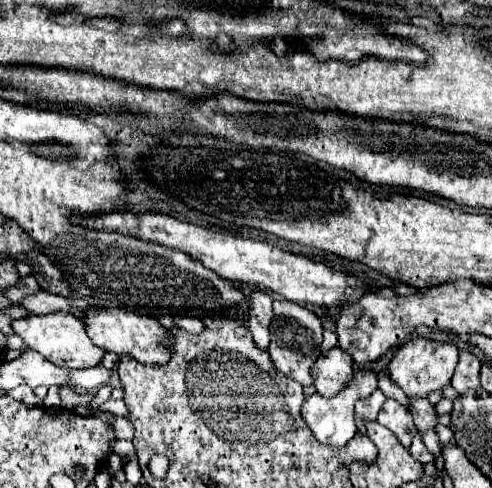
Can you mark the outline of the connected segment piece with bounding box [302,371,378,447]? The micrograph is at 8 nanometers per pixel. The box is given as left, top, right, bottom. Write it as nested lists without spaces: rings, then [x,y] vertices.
[[[354,371],[352,379],[348,385],[344,385],[344,389],[340,389],[340,393],[336,393],[334,397],[322,397],[320,393],[314,393],[312,397],[308,397],[302,405],[302,415],[308,423],[308,427],[312,429],[314,437],[320,443],[328,443],[328,445],[336,445],[342,447],[346,445],[354,435],[356,435],[356,423],[354,423],[354,403],[358,399],[368,397],[370,393],[374,393],[378,389],[378,375],[374,371]]]

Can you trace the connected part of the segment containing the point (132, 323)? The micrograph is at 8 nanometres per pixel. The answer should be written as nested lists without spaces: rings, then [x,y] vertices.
[[[92,307],[88,313],[84,313],[82,321],[86,325],[86,333],[92,339],[92,343],[102,347],[104,351],[112,351],[116,355],[128,353],[136,357],[140,363],[156,363],[156,365],[164,365],[172,355],[172,351],[162,343],[168,331],[154,317],[116,307]]]

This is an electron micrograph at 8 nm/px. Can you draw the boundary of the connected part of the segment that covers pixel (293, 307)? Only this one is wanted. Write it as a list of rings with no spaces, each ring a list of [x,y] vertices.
[[[276,299],[272,303],[272,325],[270,325],[270,345],[268,353],[272,357],[272,363],[280,373],[284,373],[288,379],[300,383],[300,385],[312,385],[310,367],[316,363],[316,357],[320,357],[320,345],[322,345],[322,323],[320,319],[308,311],[306,307],[300,307],[286,299]]]

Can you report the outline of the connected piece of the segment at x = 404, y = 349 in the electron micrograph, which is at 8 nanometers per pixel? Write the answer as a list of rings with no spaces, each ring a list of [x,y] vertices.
[[[412,337],[410,341],[402,343],[396,349],[396,353],[388,365],[388,371],[390,371],[392,379],[404,389],[408,399],[414,399],[414,397],[426,397],[430,391],[442,389],[444,385],[448,385],[452,379],[456,361],[458,361],[458,347],[454,343]]]

